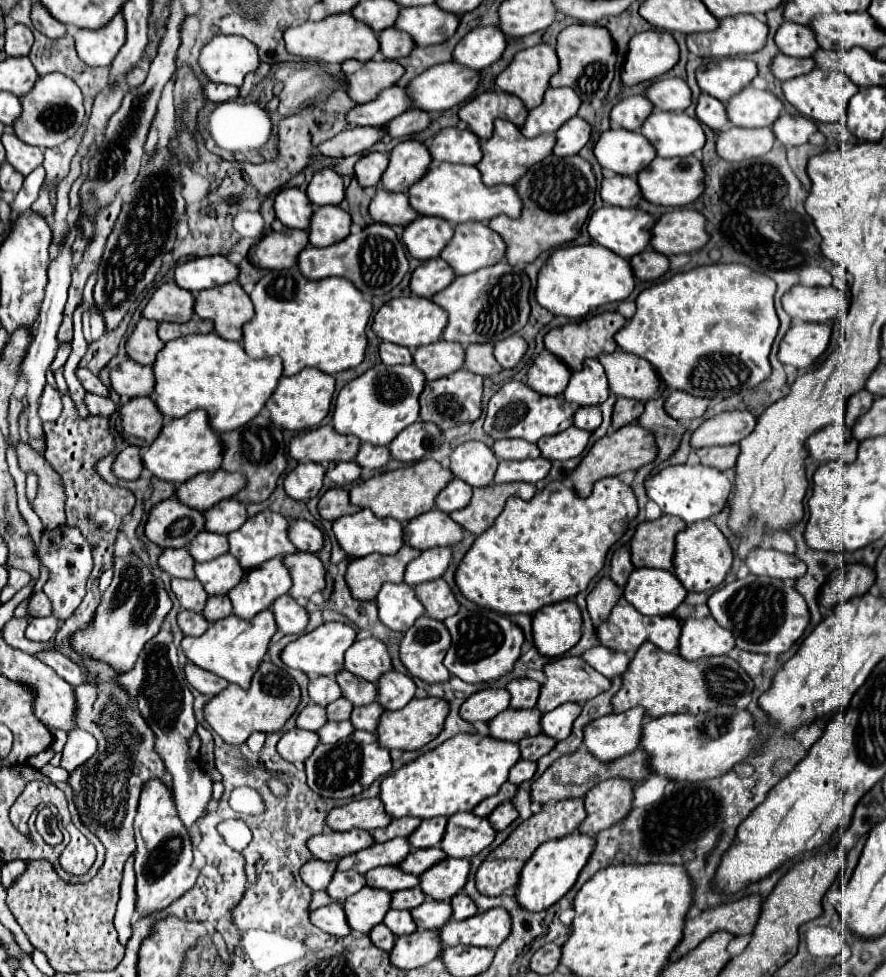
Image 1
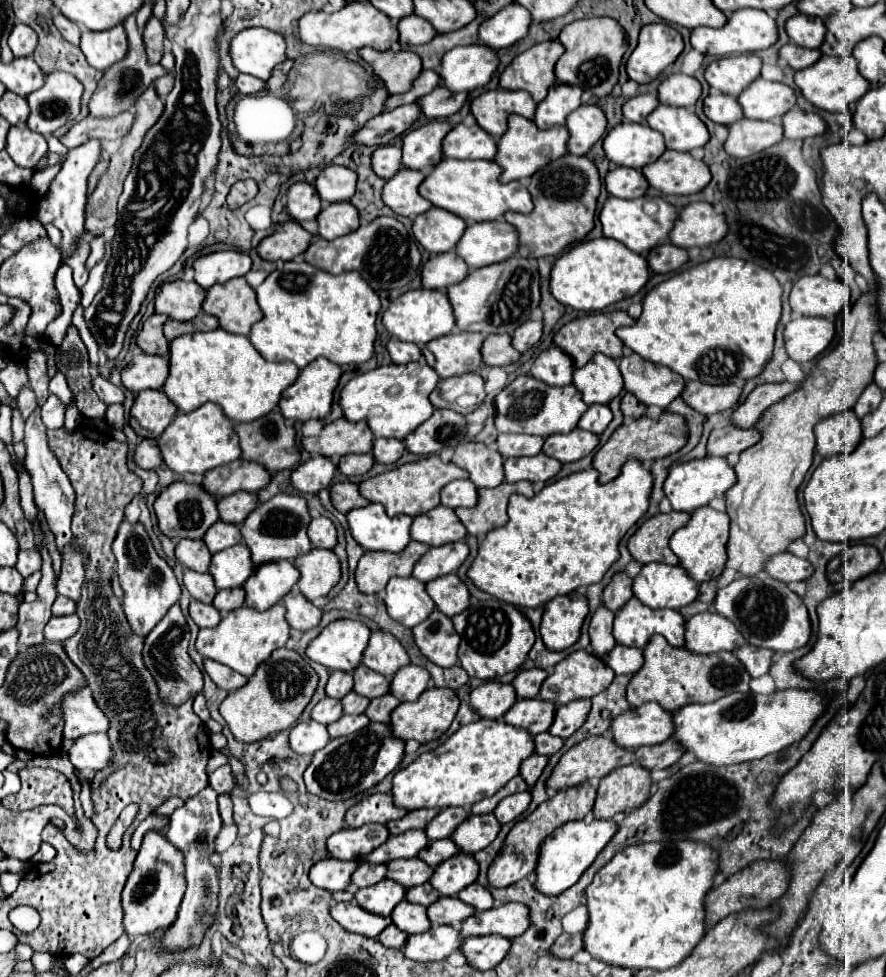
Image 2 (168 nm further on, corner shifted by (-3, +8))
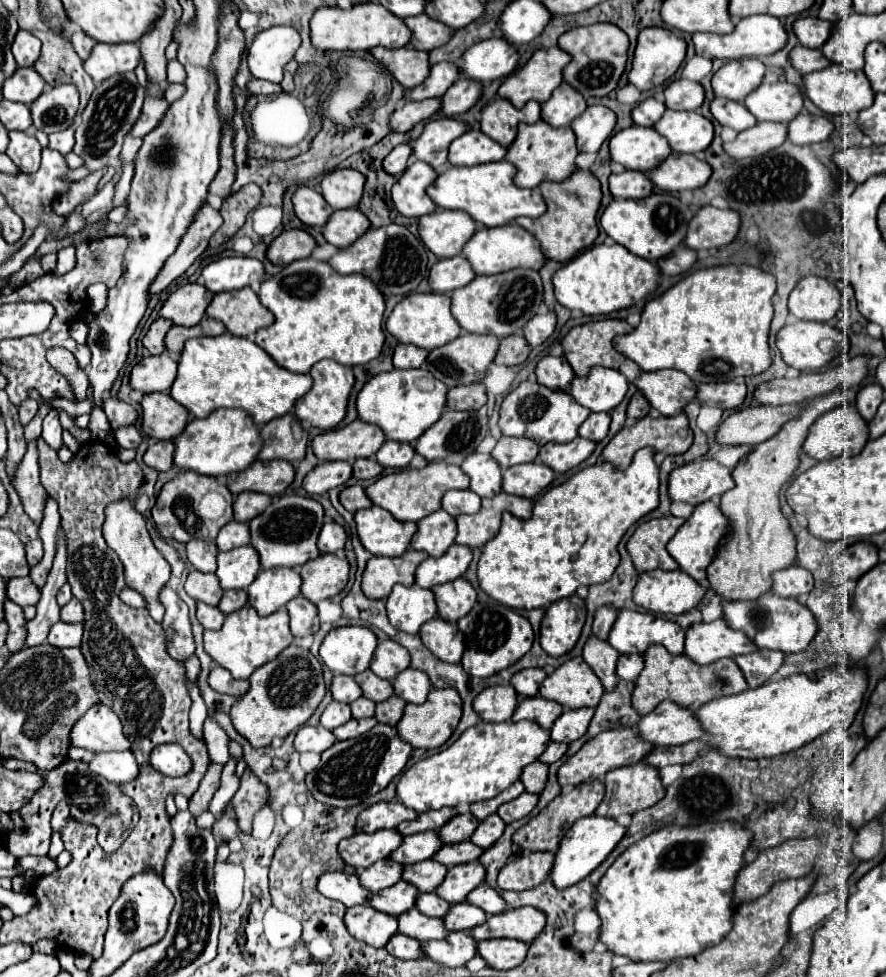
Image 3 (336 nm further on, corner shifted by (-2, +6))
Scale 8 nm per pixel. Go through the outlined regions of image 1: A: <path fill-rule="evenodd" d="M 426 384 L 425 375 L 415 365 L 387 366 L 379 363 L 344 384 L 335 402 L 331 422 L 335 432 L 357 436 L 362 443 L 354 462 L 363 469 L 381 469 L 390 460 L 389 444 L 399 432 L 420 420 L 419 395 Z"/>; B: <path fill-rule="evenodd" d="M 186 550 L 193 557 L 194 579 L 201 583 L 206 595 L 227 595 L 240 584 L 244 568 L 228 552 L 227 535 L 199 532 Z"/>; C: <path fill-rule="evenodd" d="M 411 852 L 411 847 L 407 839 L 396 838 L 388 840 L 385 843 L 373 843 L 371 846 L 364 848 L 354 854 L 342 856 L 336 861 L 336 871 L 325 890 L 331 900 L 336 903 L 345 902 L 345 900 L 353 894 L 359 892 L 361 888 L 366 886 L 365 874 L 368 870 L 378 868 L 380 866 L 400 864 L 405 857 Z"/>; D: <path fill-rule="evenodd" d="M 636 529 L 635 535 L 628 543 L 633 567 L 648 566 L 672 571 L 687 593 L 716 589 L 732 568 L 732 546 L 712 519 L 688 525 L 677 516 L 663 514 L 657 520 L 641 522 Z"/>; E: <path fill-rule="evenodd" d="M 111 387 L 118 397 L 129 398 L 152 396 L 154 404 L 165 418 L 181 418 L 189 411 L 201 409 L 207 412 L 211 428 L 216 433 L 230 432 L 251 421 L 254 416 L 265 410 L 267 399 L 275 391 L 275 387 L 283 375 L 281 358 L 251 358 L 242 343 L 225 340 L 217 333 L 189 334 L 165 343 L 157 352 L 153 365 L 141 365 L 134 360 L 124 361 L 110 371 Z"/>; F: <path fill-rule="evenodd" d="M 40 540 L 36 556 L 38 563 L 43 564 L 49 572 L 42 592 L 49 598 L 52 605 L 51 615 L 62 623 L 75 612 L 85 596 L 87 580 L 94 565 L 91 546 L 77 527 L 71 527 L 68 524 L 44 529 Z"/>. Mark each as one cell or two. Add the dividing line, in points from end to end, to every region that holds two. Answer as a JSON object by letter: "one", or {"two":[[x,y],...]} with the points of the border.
{"A":{"two":[[362,443],[375,443],[379,446],[387,447]]},"B":{"two":[[227,552],[221,553],[209,561],[194,563]]},"C":{"two":[[336,871],[353,869],[364,875]]},"D":{"two":[[688,525],[674,537],[674,552],[671,561],[672,570]]},"E":{"two":[[152,365],[153,380],[152,395]]},"F":"one"}

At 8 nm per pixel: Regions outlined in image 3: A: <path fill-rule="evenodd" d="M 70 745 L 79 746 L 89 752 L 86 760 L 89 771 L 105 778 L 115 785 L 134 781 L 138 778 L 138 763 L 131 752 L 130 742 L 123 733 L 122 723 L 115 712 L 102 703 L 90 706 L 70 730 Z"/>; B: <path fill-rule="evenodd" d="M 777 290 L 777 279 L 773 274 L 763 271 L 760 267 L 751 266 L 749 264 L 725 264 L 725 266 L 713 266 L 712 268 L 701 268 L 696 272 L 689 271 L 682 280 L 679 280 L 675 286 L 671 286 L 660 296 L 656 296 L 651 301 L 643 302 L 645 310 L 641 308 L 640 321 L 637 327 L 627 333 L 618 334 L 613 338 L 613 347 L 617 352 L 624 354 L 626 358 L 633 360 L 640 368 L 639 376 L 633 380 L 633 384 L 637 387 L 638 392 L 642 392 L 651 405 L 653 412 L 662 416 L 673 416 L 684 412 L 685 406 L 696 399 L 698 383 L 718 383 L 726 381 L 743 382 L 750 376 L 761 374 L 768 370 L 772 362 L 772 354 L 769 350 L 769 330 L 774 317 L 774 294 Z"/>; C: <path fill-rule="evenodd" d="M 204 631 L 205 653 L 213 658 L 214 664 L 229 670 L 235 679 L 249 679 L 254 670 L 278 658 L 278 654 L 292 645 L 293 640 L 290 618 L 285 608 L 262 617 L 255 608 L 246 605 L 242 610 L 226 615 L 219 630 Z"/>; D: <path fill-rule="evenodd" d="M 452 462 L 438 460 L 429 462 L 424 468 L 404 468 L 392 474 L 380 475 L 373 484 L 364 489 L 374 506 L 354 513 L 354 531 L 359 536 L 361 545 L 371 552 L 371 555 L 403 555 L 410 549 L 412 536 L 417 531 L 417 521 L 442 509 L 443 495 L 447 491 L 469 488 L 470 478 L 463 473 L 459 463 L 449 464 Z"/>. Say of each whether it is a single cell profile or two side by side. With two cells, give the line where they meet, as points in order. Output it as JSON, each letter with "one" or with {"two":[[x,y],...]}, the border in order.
{"A":{"two":[[129,749],[106,750],[103,752],[93,751],[89,754]]},"B":{"two":[[640,371],[676,368],[686,373],[696,384]]},"C":"one","D":{"two":[[374,506],[384,507],[397,519],[414,521],[416,523]]}}

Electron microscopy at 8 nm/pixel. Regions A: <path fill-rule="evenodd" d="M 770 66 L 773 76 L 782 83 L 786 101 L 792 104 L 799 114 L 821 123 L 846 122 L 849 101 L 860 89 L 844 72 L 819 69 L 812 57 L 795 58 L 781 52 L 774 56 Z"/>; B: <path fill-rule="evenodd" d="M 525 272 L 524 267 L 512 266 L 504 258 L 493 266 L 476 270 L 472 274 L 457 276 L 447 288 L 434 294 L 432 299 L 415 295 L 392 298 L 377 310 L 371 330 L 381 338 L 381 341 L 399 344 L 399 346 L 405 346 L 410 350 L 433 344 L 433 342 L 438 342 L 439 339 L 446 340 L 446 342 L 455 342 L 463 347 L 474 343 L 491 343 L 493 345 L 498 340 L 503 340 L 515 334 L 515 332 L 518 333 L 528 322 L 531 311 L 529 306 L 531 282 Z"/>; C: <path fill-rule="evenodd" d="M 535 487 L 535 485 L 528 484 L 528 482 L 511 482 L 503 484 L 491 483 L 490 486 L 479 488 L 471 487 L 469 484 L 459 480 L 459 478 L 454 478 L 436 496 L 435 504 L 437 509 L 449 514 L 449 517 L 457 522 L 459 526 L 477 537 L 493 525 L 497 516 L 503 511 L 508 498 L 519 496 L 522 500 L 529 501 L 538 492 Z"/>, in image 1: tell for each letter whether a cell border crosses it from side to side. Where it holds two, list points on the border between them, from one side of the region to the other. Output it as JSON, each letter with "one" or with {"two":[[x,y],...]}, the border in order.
{"A":{"two":[[815,66],[807,73],[790,77],[782,83]]},"B":{"two":[[431,299],[447,315],[446,325],[441,332],[442,338]]},"C":{"two":[[472,487],[471,497],[466,505],[459,509],[454,509],[449,514]]}}

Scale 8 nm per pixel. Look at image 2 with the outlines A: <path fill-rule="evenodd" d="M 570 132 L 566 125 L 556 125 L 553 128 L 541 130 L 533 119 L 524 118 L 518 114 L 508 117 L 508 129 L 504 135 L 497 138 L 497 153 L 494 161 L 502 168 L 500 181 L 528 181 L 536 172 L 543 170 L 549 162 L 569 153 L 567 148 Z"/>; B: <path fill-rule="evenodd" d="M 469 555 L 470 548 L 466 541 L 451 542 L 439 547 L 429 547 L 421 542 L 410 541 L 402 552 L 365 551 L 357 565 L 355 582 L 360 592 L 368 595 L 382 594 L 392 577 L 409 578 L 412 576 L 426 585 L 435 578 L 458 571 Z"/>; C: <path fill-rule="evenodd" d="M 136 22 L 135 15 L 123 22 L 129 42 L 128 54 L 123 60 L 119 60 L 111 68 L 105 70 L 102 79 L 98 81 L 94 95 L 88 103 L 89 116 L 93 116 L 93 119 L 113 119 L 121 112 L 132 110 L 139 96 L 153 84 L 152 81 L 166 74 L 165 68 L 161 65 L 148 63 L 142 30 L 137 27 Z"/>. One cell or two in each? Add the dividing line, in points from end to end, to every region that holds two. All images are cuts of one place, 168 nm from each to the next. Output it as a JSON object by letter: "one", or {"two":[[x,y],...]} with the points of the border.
{"A":"one","B":{"two":[[430,547],[413,565],[412,575]]},"C":"one"}

